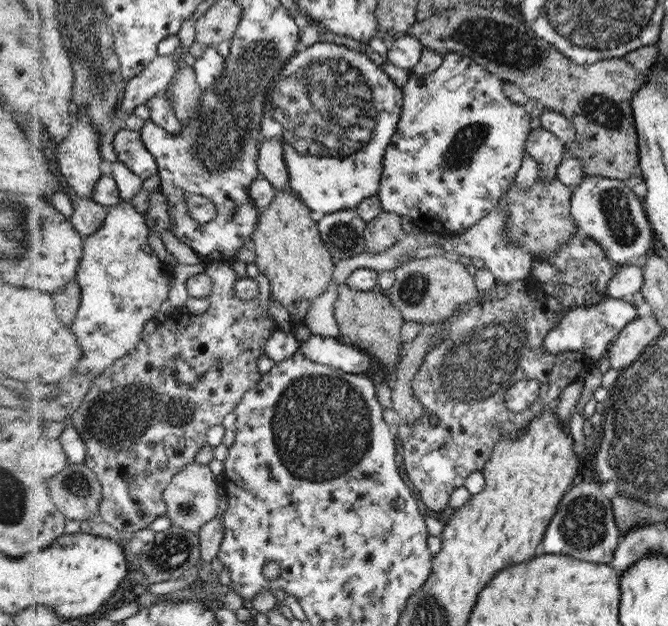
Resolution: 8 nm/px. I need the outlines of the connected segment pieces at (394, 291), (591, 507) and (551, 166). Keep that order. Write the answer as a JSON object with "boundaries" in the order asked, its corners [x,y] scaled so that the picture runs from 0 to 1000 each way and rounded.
{"boundaries":[[[[639,404],[630,411],[623,411],[618,417],[608,420],[603,430],[591,431],[590,441],[591,452],[578,468],[578,473],[600,497],[600,503],[611,514],[627,514],[633,519],[662,516],[674,508],[684,494],[689,494],[693,486],[713,478],[713,473],[716,473],[710,442],[701,436],[695,423],[686,420],[686,415],[680,411],[671,412],[665,406]]],[[[877,762],[847,786],[811,861],[814,885],[844,885],[892,901],[910,901],[916,895],[922,872],[928,872],[928,847],[922,827],[916,824],[913,799],[901,786],[903,778]]],[[[811,204],[799,206],[799,217],[790,217],[790,248],[802,254],[810,289],[823,291],[834,284],[834,268],[847,249],[846,232],[828,211]]]]}

